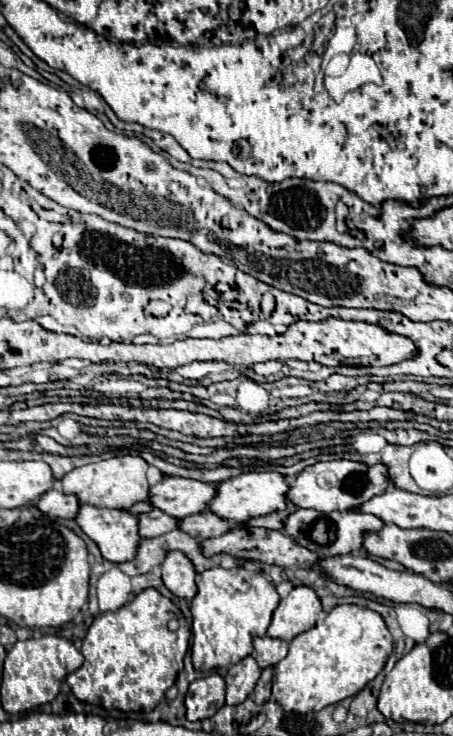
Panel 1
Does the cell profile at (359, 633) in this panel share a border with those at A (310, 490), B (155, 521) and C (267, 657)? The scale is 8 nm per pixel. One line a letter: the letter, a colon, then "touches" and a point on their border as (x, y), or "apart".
A: apart
B: apart
C: touches (284, 657)

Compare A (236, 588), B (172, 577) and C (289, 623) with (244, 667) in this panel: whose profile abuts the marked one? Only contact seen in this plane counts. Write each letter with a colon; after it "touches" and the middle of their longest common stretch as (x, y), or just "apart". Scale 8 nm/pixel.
A: touches (237, 662)
B: apart
C: apart

